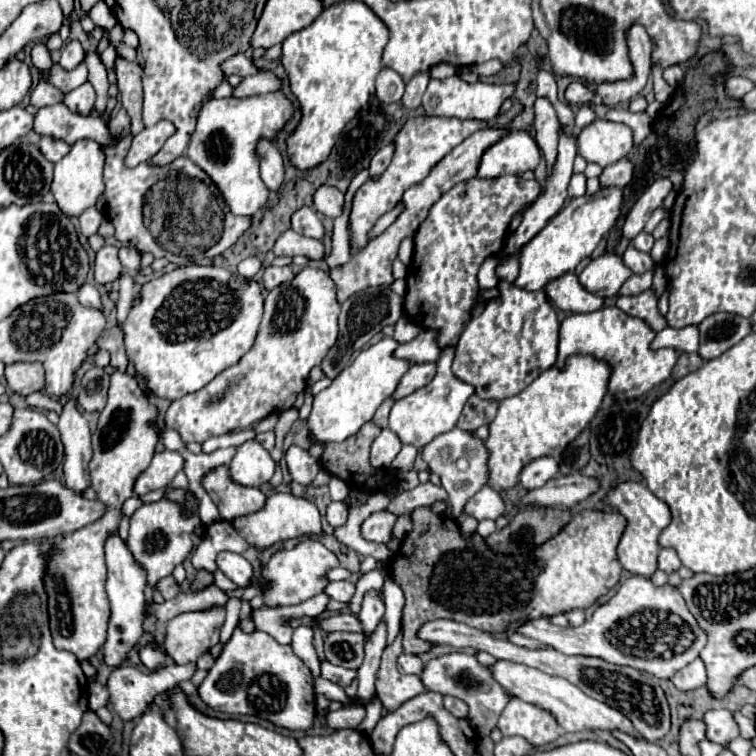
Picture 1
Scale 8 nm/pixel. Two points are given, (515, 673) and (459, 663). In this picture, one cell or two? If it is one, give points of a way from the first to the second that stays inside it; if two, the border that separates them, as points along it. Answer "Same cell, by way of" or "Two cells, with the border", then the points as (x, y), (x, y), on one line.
Two cells, with the border (487, 667), (491, 671), (492, 677), (501, 685), (501, 688), (511, 696)

